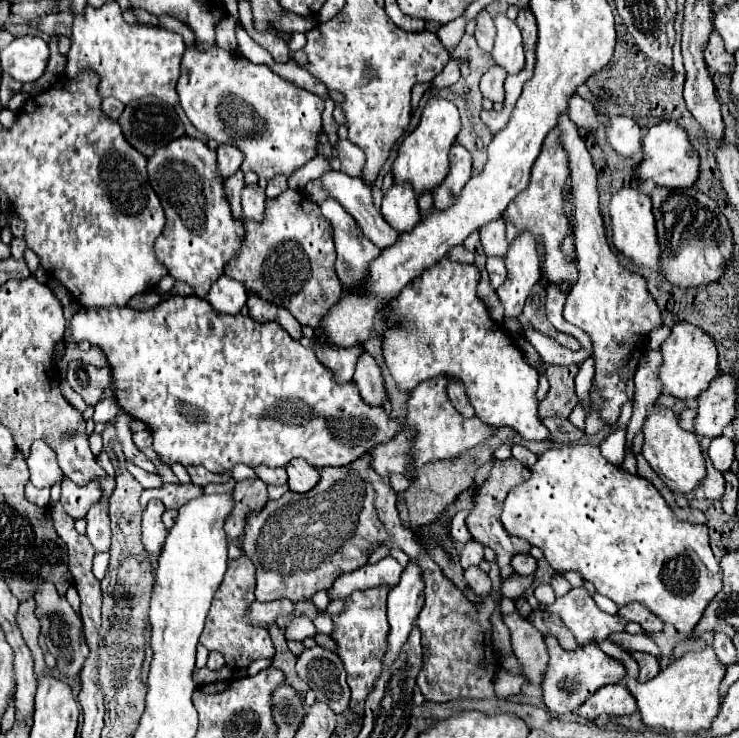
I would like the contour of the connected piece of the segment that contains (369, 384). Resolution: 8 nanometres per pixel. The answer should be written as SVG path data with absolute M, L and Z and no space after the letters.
M362 351L358 363L356 363L356 373L354 373L354 383L360 391L360 397L364 399L366 405L370 407L378 407L382 405L386 399L386 389L384 389L384 379L382 379L382 371L376 365L374 357L368 351Z

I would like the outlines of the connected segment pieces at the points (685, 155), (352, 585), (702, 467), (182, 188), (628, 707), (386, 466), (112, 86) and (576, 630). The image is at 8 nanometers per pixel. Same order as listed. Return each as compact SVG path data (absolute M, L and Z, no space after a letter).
M662 121L658 125L652 125L648 133L642 139L642 161L636 169L636 175L640 181L654 181L658 187L666 189L678 189L678 187L690 187L698 179L698 153L688 143L688 137L682 127L678 127L672 121Z
M384 557L376 565L364 565L348 575L340 575L332 589L328 589L330 599L348 597L354 589L372 589L378 585L398 585L402 575L402 567L394 557Z
M658 407L650 409L642 431L644 431L644 447L642 447L644 459L672 491L690 495L706 477L706 461L700 451L698 437L694 433L680 429L678 415L674 415L670 409L658 409Z
M174 139L158 147L148 159L148 179L166 213L164 233L154 245L156 257L174 279L190 283L198 297L206 297L210 285L224 273L224 265L236 255L244 237L242 221L232 219L230 203L224 199L216 171L216 153L200 139Z
M616 683L616 685L600 687L596 695L592 695L586 703L580 705L578 715L588 721L594 721L600 715L630 715L636 709L638 709L636 699L628 691L628 687L624 687L622 683Z
M428 379L410 393L402 431L388 443L376 445L372 449L372 455L374 455L372 465L378 475L384 475L384 477L388 477L390 473L406 475L408 469L418 469L424 463L454 459L460 453L470 451L472 447L488 441L494 435L494 429L490 425L482 423L478 417L466 419L452 407L446 395L446 383L448 379Z
M114 1L98 9L88 5L84 15L80 19L74 19L66 77L74 81L80 77L80 73L90 69L100 79L98 95L102 99L116 97L124 105L128 105L134 99L154 95L168 105L176 105L176 81L180 77L180 61L184 49L186 45L178 33L162 27L126 23L122 19L122 9Z
M584 587L568 591L564 597L548 605L546 611L556 613L562 619L572 631L578 647L598 643L598 639L606 639L610 633L624 631L626 627L626 619L620 619L620 615L608 615L598 609Z

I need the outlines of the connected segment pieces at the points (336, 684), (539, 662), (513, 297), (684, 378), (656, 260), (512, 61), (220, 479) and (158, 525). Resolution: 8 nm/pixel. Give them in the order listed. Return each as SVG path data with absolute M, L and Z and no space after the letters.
M304 649L296 663L298 677L316 691L316 699L332 707L334 713L344 713L350 705L350 687L340 657L328 649Z
M504 597L500 601L500 615L506 627L510 629L512 651L520 661L528 681L532 681L534 685L542 685L548 667L548 651L542 633L520 617L512 599Z
M518 235L506 253L508 279L496 289L506 317L518 317L530 297L532 287L540 281L540 261L532 235Z
M678 323L672 327L670 337L662 343L662 365L660 381L664 391L682 401L696 401L696 397L708 389L710 381L718 375L718 355L712 339L698 327L690 323Z
M622 187L612 193L608 213L610 213L610 223L612 223L614 247L624 257L628 257L632 263L638 263L638 265L650 267L650 269L660 269L660 247L656 243L656 229L654 229L654 215L652 215L650 197L644 195L640 189Z
M498 13L494 17L494 27L496 27L496 41L492 49L494 63L506 69L508 73L520 71L520 67L524 65L520 29L504 13Z
M192 465L192 467L188 467L188 473L190 473L190 477L192 477L192 483L196 483L196 485L208 485L208 483L226 483L226 481L230 481L232 479L232 473L230 471L226 471L226 473L210 473L208 469L204 469L204 467L196 467L196 465Z
M152 501L144 509L144 519L142 519L142 545L144 545L146 553L150 555L152 571L156 571L158 555L160 555L160 549L162 549L166 533L168 533L168 529L162 523L164 509L166 507L160 501Z

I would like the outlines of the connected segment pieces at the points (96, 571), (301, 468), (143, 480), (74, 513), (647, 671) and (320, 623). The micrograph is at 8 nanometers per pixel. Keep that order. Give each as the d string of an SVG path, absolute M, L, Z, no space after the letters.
M109 552L96 553L93 558L93 574L98 580L102 580L109 565Z
M292 459L292 463L286 465L286 471L288 471L288 487L294 493L310 491L320 479L318 471L310 467L304 459Z
M126 461L128 465L126 465L126 469L128 471L132 471L132 475L140 481L140 485L144 487L144 489L148 489L148 487L160 487L162 485L162 479L158 477L158 475L154 475L154 473L148 473L148 471L144 471L144 469L140 469L140 467L136 467L134 463L130 463L130 461Z
M64 477L64 481L62 481L60 501L64 505L64 511L72 519L84 519L88 509L92 507L92 503L96 503L100 497L102 497L102 491L96 481L90 481L84 487L72 483L72 479L68 479L68 477Z
M632 651L630 655L632 655L632 659L636 659L636 663L640 667L640 673L638 673L638 679L636 679L638 683L646 683L660 673L660 663L654 655L640 653L640 651Z
M322 611L322 613L320 613L316 619L314 619L314 625L316 625L316 629L318 629L320 633L330 635L330 633L332 633L332 629L334 629L332 615L330 615L330 613L326 613L326 611Z

